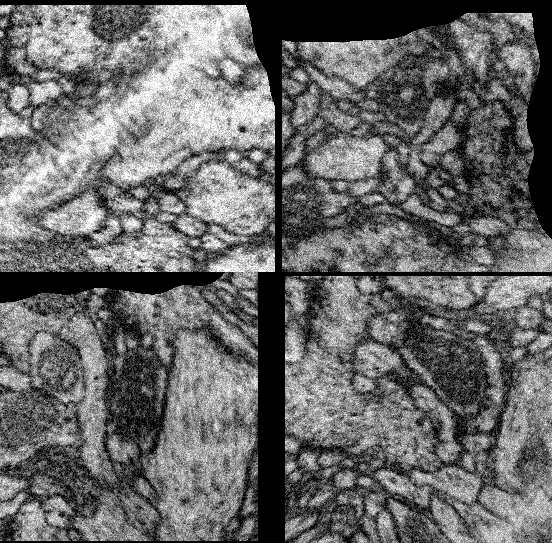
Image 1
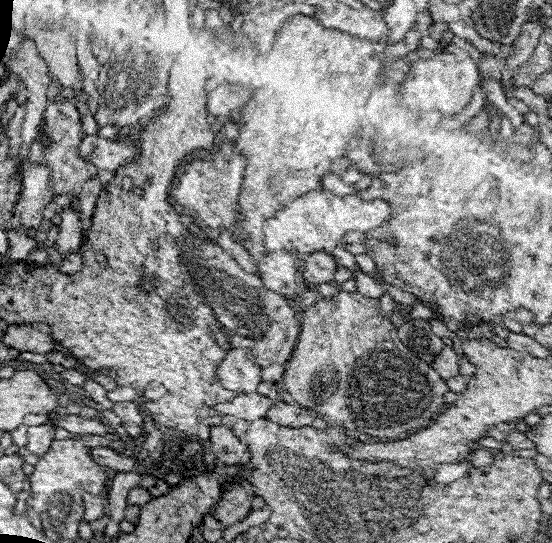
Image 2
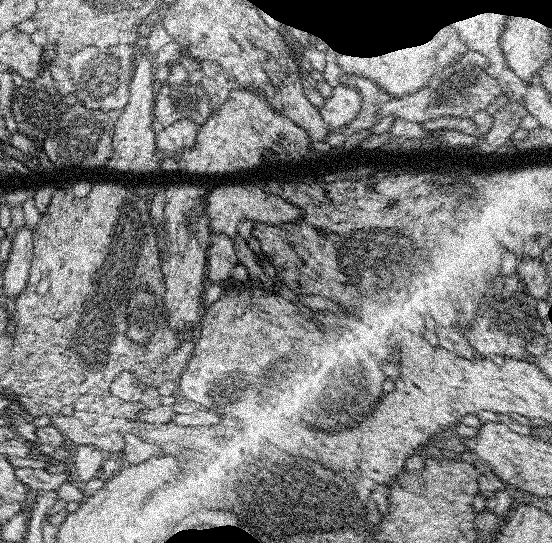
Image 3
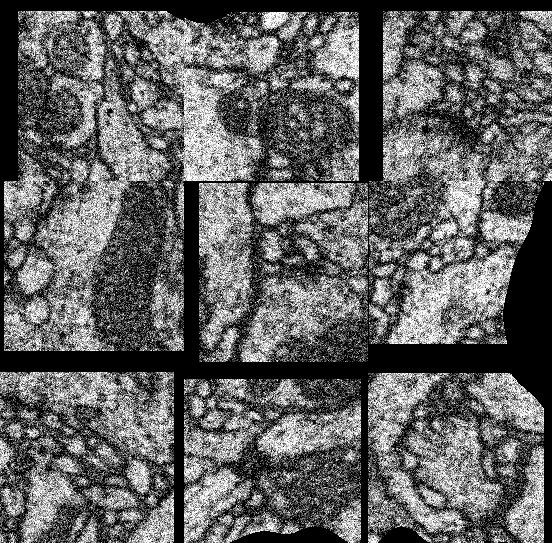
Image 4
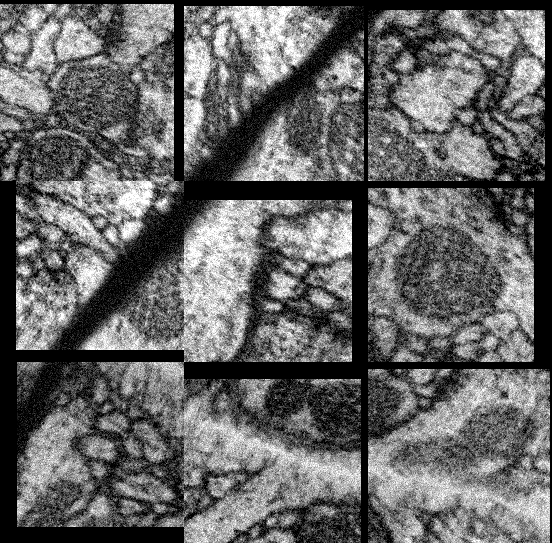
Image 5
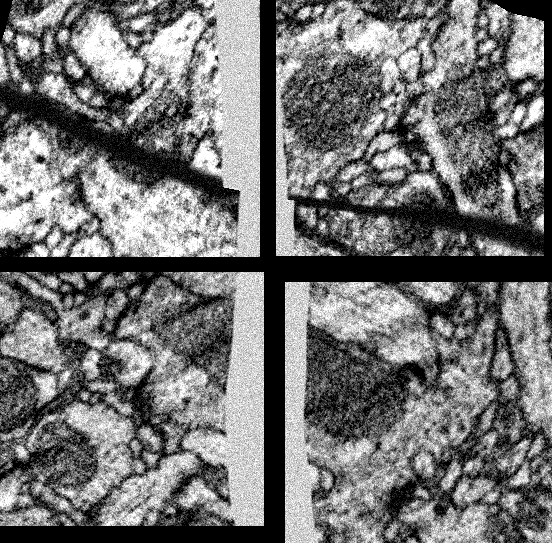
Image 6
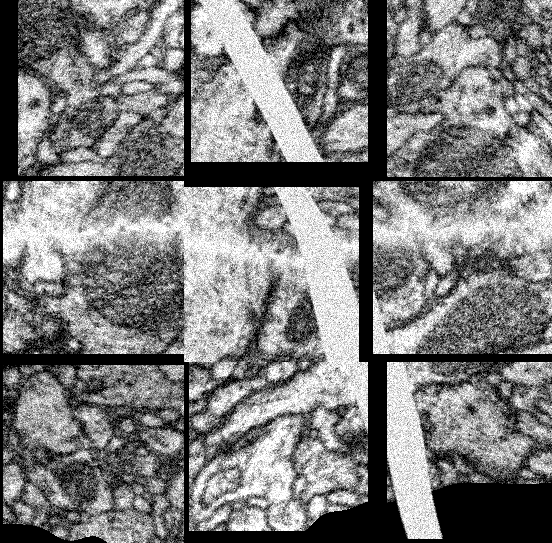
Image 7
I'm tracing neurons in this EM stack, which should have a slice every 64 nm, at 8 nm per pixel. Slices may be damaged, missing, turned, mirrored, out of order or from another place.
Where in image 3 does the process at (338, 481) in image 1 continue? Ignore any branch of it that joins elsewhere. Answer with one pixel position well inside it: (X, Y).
(49, 435)

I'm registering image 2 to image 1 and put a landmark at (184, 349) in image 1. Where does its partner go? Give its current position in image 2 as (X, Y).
(293, 29)

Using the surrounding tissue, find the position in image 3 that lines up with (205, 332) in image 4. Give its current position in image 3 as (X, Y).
(158, 358)

